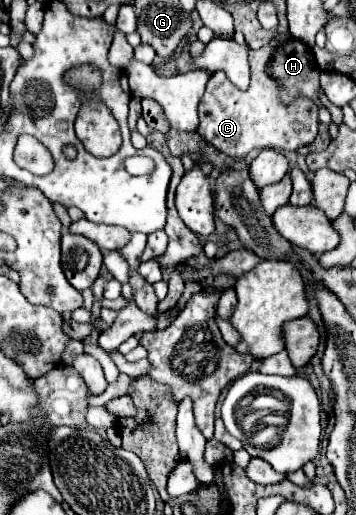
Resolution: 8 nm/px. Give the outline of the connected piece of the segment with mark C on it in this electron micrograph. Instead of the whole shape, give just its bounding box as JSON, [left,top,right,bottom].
[198,34,318,156]

